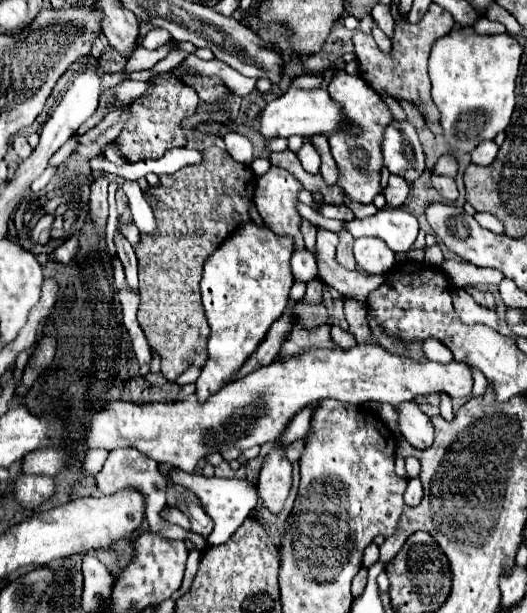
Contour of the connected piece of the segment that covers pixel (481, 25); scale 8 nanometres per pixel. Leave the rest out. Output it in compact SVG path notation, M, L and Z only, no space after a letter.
M479 17L479 19L475 21L473 29L475 29L477 33L503 33L503 31L505 31L505 27L503 27L501 23L489 21L487 17Z

